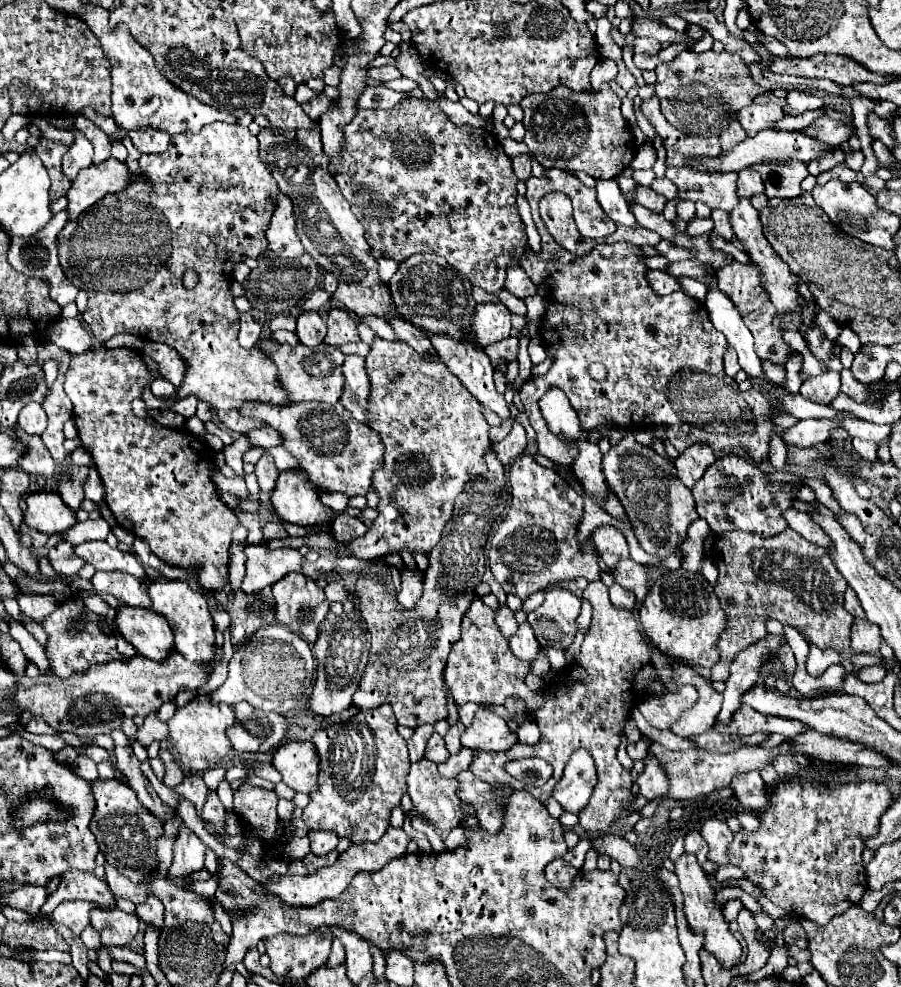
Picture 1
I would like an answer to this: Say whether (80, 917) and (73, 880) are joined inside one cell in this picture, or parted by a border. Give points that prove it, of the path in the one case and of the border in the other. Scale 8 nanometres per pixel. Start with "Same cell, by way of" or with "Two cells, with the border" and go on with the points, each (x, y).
Two cells, with the border (51, 915), (54, 909), (64, 901), (87, 901), (91, 904), (96, 904), (96, 908)

